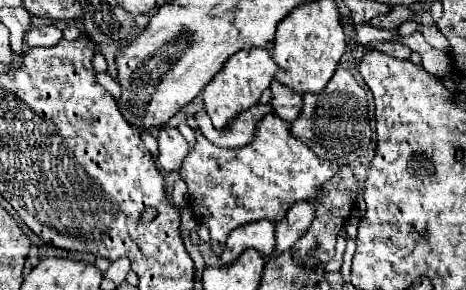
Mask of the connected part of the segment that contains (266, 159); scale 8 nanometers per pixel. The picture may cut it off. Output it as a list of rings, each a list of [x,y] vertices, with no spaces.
[[[194,115],[186,123],[196,133],[196,145],[184,157],[180,179],[188,185],[188,199],[194,215],[210,229],[210,247],[222,253],[230,231],[256,219],[284,219],[296,201],[314,201],[316,193],[338,173],[338,163],[320,159],[306,143],[290,133],[290,123],[278,115],[266,115],[256,123],[254,141],[240,149],[220,149],[212,145],[196,125]]]

